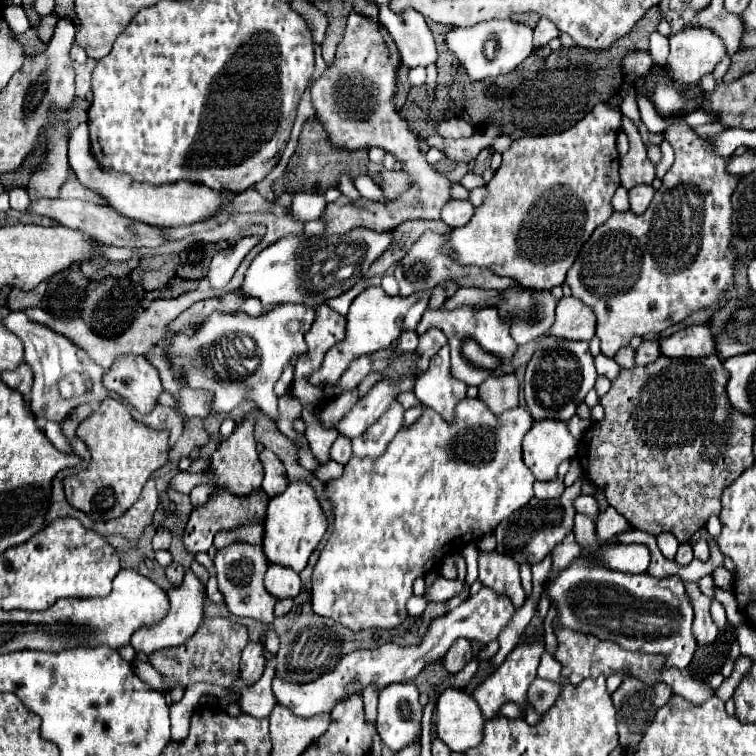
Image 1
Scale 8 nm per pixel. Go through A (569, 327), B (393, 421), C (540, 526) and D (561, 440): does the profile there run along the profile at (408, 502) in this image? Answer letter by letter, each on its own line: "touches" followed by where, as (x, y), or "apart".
A: apart
B: touches (381, 452)
C: touches (512, 513)
D: touches (522, 453)

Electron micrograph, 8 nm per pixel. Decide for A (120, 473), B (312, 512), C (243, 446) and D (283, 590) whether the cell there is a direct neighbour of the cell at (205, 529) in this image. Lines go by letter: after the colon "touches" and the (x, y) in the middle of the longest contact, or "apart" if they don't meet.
A: apart
B: touches (265, 512)
C: touches (227, 491)
D: apart

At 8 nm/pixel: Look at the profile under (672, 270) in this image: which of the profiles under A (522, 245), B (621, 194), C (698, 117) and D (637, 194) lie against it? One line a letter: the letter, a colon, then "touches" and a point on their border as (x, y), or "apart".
A: touches (583, 245)
B: touches (621, 212)
C: touches (686, 123)
D: touches (647, 206)

